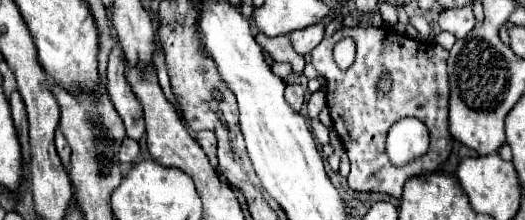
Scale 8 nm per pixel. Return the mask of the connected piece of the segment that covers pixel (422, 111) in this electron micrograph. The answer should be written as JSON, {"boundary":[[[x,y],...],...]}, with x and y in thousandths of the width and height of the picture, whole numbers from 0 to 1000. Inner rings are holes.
{"boundary":[[[705,114],[655,123],[636,168],[617,168],[613,195],[594,232],[590,286],[610,341],[621,350],[621,450],[632,559],[667,714],[670,768],[663,795],[663,841],[674,868],[720,868],[762,905],[766,850],[781,805],[830,777],[834,750],[857,705],[861,623],[853,605],[857,405],[850,268],[853,232],[838,205],[785,177],[747,132],[712,132]],[[655,168],[670,168],[678,186],[678,277],[663,323],[648,323],[632,259],[636,205]],[[728,323],[739,323],[747,341],[747,405],[735,432],[724,432],[716,414],[716,368]],[[766,532],[792,532],[815,577],[819,686],[815,714],[792,723],[792,741],[750,759],[735,714],[731,641],[743,568]]]}

